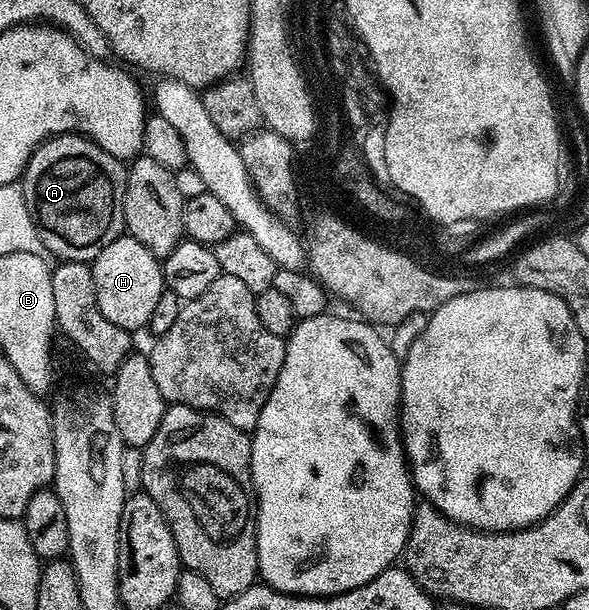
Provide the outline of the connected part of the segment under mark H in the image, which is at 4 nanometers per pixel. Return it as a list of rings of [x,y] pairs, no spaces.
[[[124,235],[113,239],[90,266],[101,315],[122,329],[138,331],[142,325],[143,328],[150,326],[153,307],[157,307],[157,299],[161,299],[165,291],[160,258],[154,257],[149,247],[141,247],[137,239]]]

